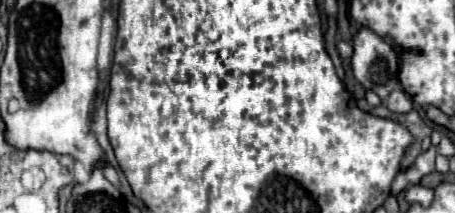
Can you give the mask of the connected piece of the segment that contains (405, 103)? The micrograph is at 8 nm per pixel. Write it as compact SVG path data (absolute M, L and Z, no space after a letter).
M395 90L395 92L391 92L389 98L387 98L387 108L389 108L391 112L405 114L405 112L409 112L409 110L413 108L413 102L411 102L411 98L409 98L403 90Z

